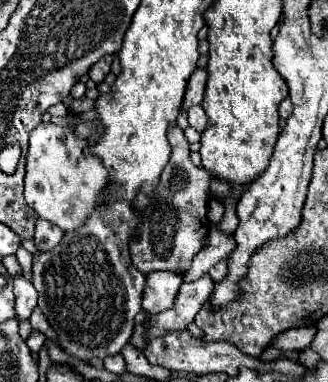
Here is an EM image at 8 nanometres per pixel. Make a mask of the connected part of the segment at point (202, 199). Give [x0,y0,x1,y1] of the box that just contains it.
[131,125,211,275]

